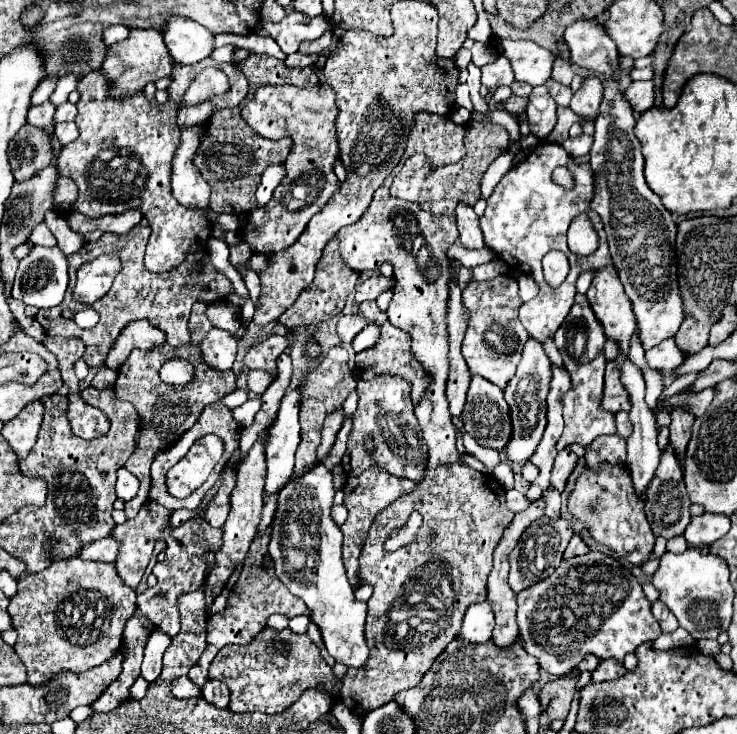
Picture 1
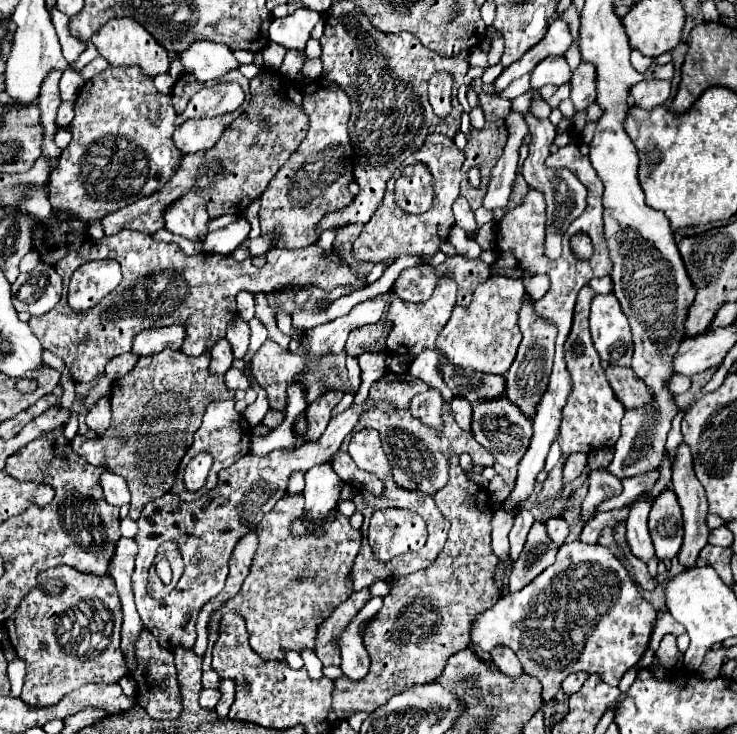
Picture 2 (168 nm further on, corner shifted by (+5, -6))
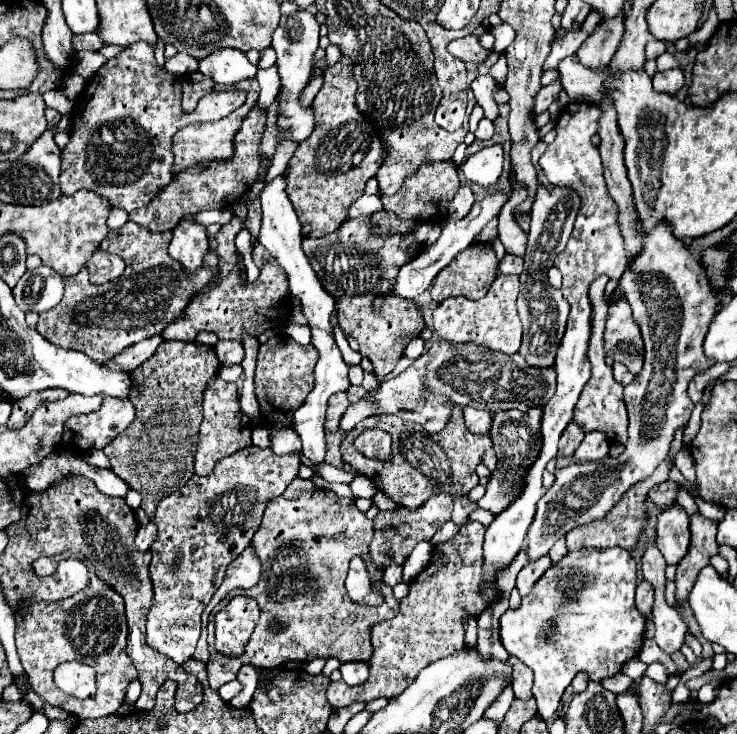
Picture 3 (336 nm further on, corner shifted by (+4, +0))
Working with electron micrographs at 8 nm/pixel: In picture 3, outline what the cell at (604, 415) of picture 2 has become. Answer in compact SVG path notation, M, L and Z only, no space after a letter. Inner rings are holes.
M599 276L589 286L589 300L591 300L593 316L591 316L591 338L589 338L589 348L587 348L587 360L591 362L591 378L579 396L579 402L573 412L573 422L583 432L599 430L611 442L625 444L625 440L627 440L627 412L625 412L625 402L623 402L623 386L615 382L611 368L605 364L605 354L603 354L603 330L605 330L605 316L607 316L607 300L605 300L607 280L609 280L607 276Z

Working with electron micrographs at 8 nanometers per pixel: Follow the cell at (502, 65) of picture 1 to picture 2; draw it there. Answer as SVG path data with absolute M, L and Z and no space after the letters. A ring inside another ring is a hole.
M554 18L544 40L538 42L532 50L528 50L522 60L514 62L510 68L506 68L500 78L494 82L494 86L498 90L504 90L512 80L528 74L532 70L532 66L536 66L536 62L542 62L544 58L548 56L562 56L568 46L572 42L572 36L570 36L570 28L568 28L568 22L562 20L562 18Z

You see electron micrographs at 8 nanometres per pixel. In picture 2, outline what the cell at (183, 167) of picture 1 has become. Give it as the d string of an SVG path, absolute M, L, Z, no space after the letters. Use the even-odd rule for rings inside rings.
M188 192L178 202L168 208L166 230L188 240L204 240L208 234L210 216L206 212L204 200L194 192Z

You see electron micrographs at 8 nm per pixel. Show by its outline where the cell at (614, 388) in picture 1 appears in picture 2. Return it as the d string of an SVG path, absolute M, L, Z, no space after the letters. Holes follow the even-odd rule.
M608 366L606 376L614 388L616 398L624 404L624 408L640 408L640 406L650 404L652 392L640 378L636 378L632 368Z

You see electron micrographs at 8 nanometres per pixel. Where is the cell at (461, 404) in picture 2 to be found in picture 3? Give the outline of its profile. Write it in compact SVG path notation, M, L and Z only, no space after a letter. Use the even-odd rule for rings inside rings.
M471 406L463 408L465 414L465 426L475 432L475 434L487 434L489 432L489 420L491 420L491 412L485 410L475 410Z

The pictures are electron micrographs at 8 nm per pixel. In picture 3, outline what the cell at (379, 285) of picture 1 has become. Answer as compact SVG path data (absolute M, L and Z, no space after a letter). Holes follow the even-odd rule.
M473 244L465 252L457 254L445 270L433 280L431 298L443 302L449 296L465 296L479 300L487 294L493 282L493 270L497 274L497 256L489 244Z

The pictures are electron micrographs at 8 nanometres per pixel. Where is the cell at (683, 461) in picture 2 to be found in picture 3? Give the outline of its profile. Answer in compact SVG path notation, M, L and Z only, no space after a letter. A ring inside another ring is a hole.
M699 512L691 516L691 544L689 552L683 556L683 560L677 564L675 584L677 584L677 600L685 602L689 588L693 586L693 580L697 578L697 572L709 564L709 558L717 554L717 522L711 522L703 518Z

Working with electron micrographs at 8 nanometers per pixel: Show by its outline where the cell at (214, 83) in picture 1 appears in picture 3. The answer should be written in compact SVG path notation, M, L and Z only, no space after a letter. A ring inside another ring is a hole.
M131 44L131 48L125 48L115 58L107 60L93 78L85 84L81 96L75 102L75 112L71 118L71 140L63 148L63 162L61 162L61 176L59 186L63 196L71 196L77 190L91 190L109 200L111 206L121 208L121 180L129 180L125 184L125 198L129 202L143 202L141 190L155 190L157 180L171 180L171 168L173 168L173 134L191 122L209 122L221 120L223 116L229 116L233 110L237 110L247 98L247 92L243 90L223 90L223 92L211 92L203 96L197 104L197 108L191 114L185 114L181 110L181 82L177 76L169 74L167 70L157 68L153 58L153 48L149 44Z

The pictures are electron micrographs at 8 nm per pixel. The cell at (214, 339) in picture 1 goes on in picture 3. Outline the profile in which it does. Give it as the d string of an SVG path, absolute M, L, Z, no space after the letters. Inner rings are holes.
M219 340L215 346L215 352L223 366L239 364L243 360L243 346L239 340Z

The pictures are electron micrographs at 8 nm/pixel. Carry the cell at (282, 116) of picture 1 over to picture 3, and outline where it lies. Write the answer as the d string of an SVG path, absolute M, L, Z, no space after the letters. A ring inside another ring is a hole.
M341 58L333 68L325 72L323 88L313 100L315 130L299 144L289 168L285 170L287 196L299 216L301 234L305 238L321 238L335 232L345 222L345 208L357 196L363 194L363 186L377 174L377 168L385 156L385 146L379 136L365 128L365 118L355 106L357 82L351 74L351 60Z

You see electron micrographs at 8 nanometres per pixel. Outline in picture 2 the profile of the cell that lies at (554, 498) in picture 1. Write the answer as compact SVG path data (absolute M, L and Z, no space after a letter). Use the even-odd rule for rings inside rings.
M562 518L550 520L546 524L546 528L548 528L548 538L556 544L556 548L560 548L564 544L566 536L568 536L568 524L566 524L566 520L562 520Z

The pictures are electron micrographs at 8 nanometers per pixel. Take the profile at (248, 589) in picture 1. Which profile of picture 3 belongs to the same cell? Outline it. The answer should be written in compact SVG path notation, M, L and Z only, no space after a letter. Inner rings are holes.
M295 478L281 496L269 500L265 514L263 514L263 522L253 536L253 546L255 546L257 556L263 566L261 580L257 582L257 586L243 590L245 596L259 600L261 618L251 634L251 640L249 640L249 646L245 648L245 654L237 660L231 660L231 658L217 654L213 648L213 616L215 616L215 612L211 612L211 616L209 616L209 642L211 642L209 652L211 652L211 656L207 662L209 686L217 690L221 684L235 680L239 668L247 662L253 666L259 666L259 668L275 668L275 666L281 666L289 660L309 662L313 658L329 658L329 656L335 656L341 662L369 660L373 626L383 620L391 620L391 614L397 614L397 604L399 604L393 598L392 588L380 583L383 572L377 568L373 568L373 572L369 572L369 576L375 580L373 588L382 592L384 596L385 600L382 604L379 606L355 604L345 590L345 578L347 578L351 558L361 556L367 567L374 567L369 556L371 536L373 536L373 522L367 520L365 514L355 508L351 498L339 498L331 490L317 488L311 480ZM273 620L277 620L281 624L281 630L271 628Z

